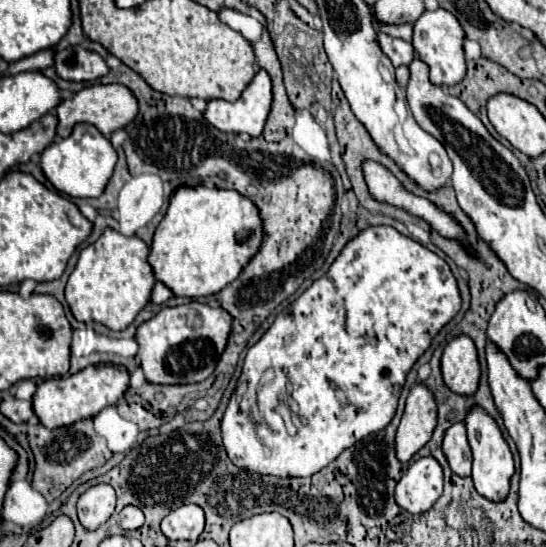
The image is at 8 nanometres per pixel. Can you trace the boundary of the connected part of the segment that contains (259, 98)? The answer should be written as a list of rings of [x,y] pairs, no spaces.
[[[259,70],[239,100],[235,102],[211,100],[207,102],[203,116],[221,132],[235,134],[245,132],[249,136],[261,136],[265,120],[271,112],[271,102],[273,102],[271,76],[265,70]]]

